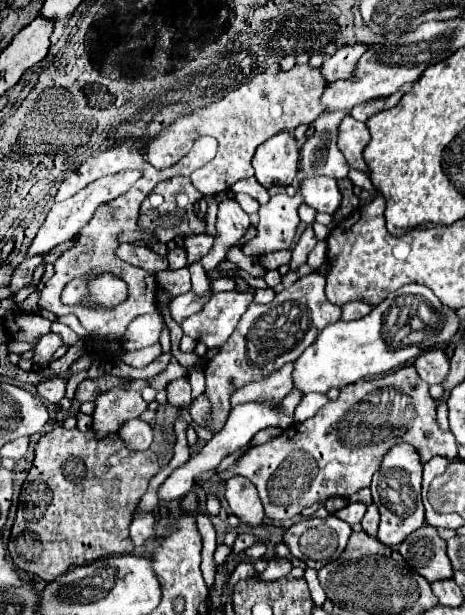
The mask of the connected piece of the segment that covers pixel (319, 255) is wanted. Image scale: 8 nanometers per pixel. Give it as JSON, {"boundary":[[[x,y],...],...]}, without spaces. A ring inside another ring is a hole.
{"boundary":[[[319,240],[317,246],[311,250],[307,264],[311,264],[313,268],[319,268],[325,260],[327,260],[327,242],[325,240]]]}

